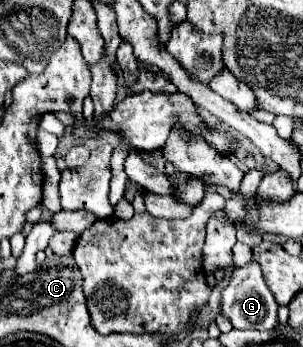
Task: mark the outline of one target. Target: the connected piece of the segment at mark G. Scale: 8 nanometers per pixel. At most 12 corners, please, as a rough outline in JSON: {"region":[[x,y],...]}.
{"region":[[260,266],[234,268],[222,314],[238,330],[272,330],[278,304]]}

